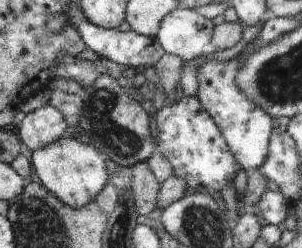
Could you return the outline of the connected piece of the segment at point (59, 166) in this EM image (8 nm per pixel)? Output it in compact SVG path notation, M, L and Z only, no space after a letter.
M63 136L31 151L31 162L41 181L63 204L79 209L96 200L99 193L106 188L109 176L101 153L95 147L80 142L73 136Z

